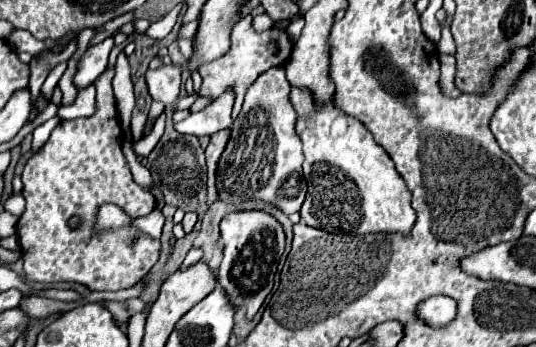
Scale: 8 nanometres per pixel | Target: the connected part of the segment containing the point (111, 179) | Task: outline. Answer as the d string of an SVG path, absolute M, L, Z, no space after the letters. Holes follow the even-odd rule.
M113 67L113 73L103 73L97 81L95 81L95 89L97 89L97 113L93 115L93 117L89 117L89 119L75 119L75 121L61 121L55 129L53 129L53 133L51 133L51 137L49 137L49 141L47 141L47 145L41 149L41 153L33 153L33 157L27 161L27 165L25 165L25 169L23 169L23 197L25 197L25 201L27 201L27 209L25 209L25 213L21 215L21 219L19 219L19 223L17 223L17 235L19 235L19 245L21 245L21 253L23 253L23 261L25 261L25 277L27 277L27 281L37 281L37 283L59 283L59 281L75 281L75 283L81 283L81 285L85 285L85 287L89 287L91 291L119 291L119 289L129 289L129 287L133 287L135 283L139 283L147 273L149 273L149 269L157 263L157 259L159 259L159 255L161 255L161 241L159 239L153 239L153 237L147 237L147 233L141 233L139 229L135 229L135 227L121 227L121 229L107 229L107 231L95 231L95 221L97 221L97 211L99 211L99 207L103 205L103 203L113 203L113 205L117 205L119 209L123 209L131 219L137 219L137 217L141 217L141 215L149 215L153 209L155 209L155 197L149 193L149 191L145 191L143 187L139 187L135 181L133 181L133 175L131 175L131 169L129 169L129 165L127 165L127 161L125 161L125 155L123 155L123 151L121 151L121 145L123 145L123 129L121 129L121 125L119 125L119 121L117 121L117 109L115 109L115 97L113 97L113 87L111 87L111 77L115 75L115 67ZM73 215L81 215L81 219L83 219L83 223L81 223L81 227L79 229L69 229L69 225L67 225L67 221L69 221L69 217L73 217Z

